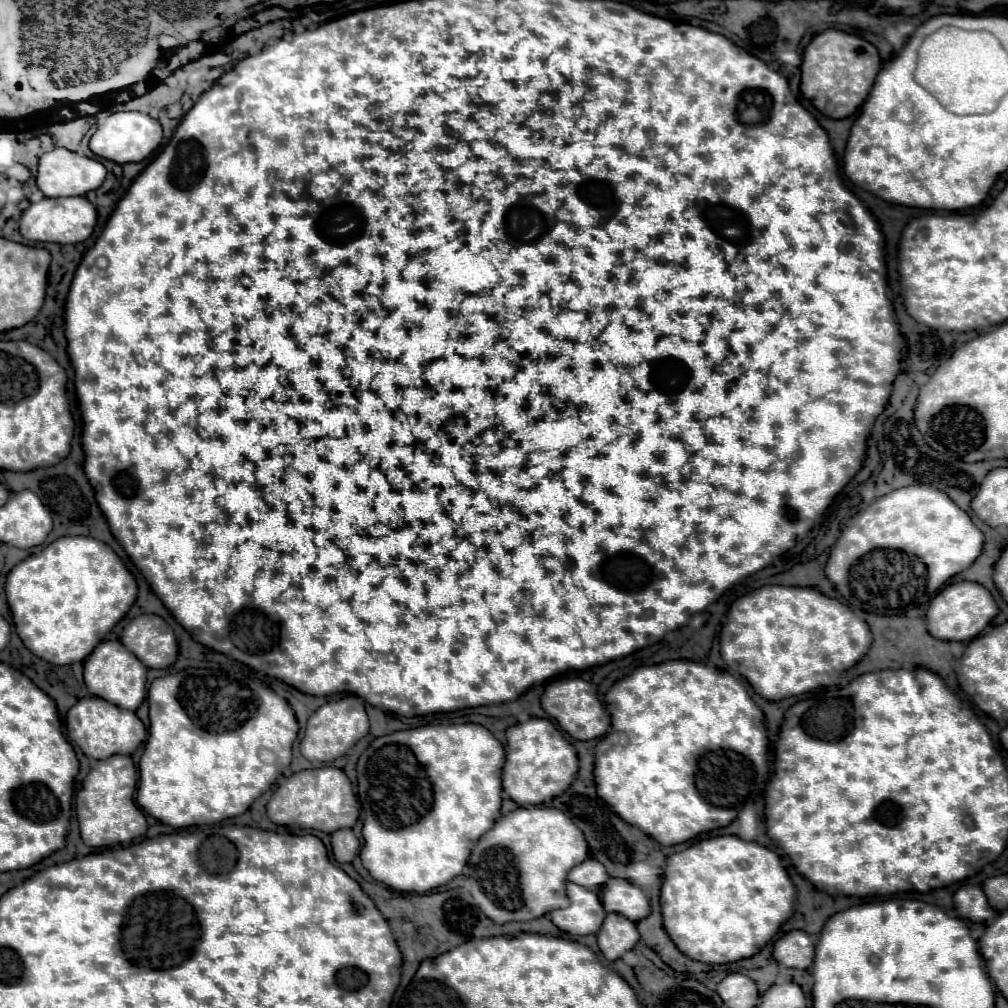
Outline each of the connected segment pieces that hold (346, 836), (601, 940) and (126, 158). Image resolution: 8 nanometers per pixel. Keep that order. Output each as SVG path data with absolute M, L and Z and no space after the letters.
M346 828L346 830L336 830L332 834L332 854L340 864L352 862L358 850L360 850L360 840L354 836L352 830Z
M608 914L598 932L598 946L604 958L610 962L622 958L622 954L632 950L638 940L640 934L636 924L628 918L622 918L620 914Z
M116 112L106 118L104 124L96 128L96 132L90 138L90 150L100 156L108 158L116 164L128 164L128 162L142 162L148 158L162 142L162 126L158 120L154 120L148 114L142 112Z

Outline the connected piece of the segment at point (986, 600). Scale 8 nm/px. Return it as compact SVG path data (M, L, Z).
M954 582L954 584L944 586L932 600L926 612L926 626L934 638L966 642L966 640L976 638L992 622L996 614L998 614L998 606L992 594L984 586L976 582Z

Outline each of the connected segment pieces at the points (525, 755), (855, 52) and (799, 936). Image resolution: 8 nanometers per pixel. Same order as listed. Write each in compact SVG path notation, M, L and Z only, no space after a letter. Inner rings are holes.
M530 718L506 730L506 764L502 772L504 792L520 806L536 806L552 802L576 778L578 756L574 746L560 734L556 724L548 718Z
M824 30L818 34L804 52L802 70L802 84L800 90L804 98L812 100L812 104L828 118L846 118L858 110L858 106L870 94L870 86L880 70L880 56L874 44L868 40L846 34L840 30Z
M792 930L774 944L774 958L782 966L808 970L814 964L814 942L806 932Z

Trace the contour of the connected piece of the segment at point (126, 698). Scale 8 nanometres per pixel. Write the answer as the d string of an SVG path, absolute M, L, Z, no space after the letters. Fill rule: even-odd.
M118 640L100 642L84 660L84 682L92 696L104 698L124 710L137 710L146 699L146 666Z

